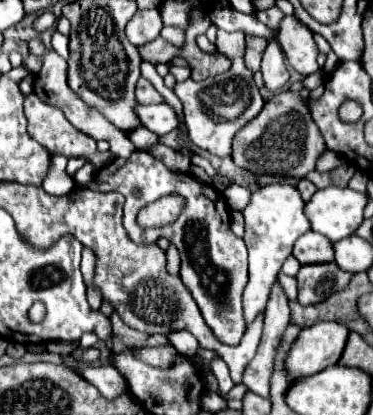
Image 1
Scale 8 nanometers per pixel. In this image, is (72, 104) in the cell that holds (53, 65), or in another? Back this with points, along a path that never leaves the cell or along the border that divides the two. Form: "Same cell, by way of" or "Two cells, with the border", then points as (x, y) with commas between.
Same cell, by way of (60, 85)

